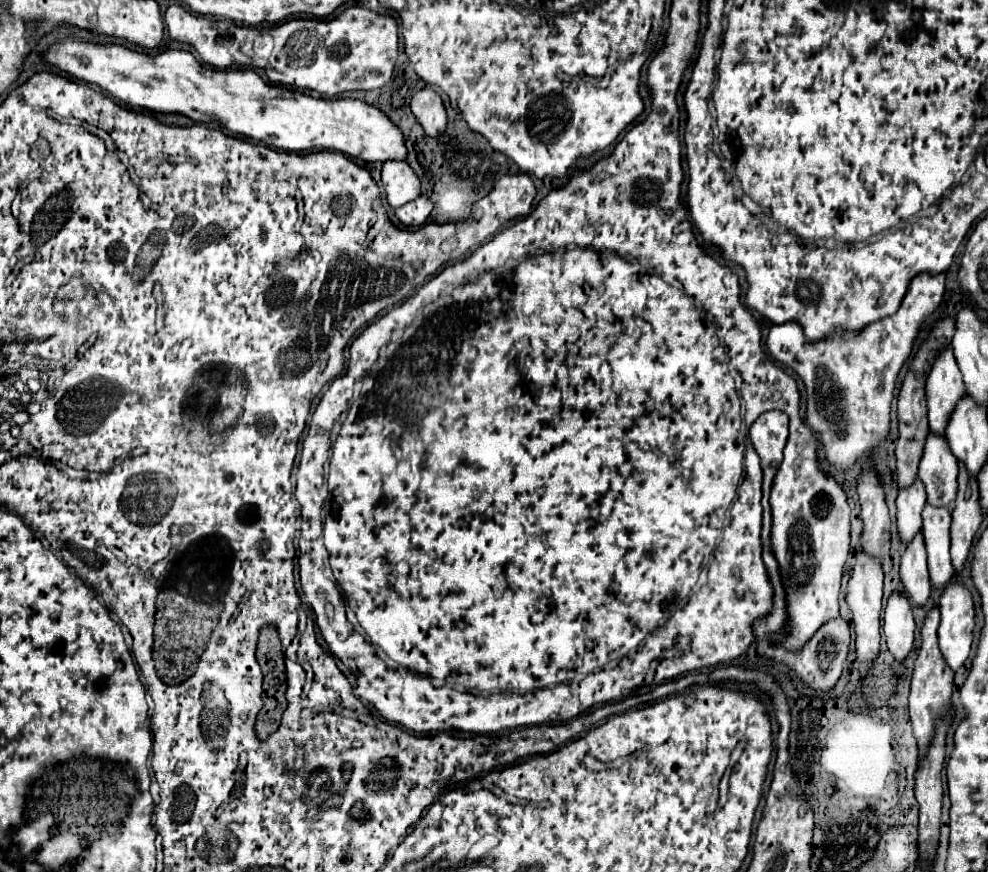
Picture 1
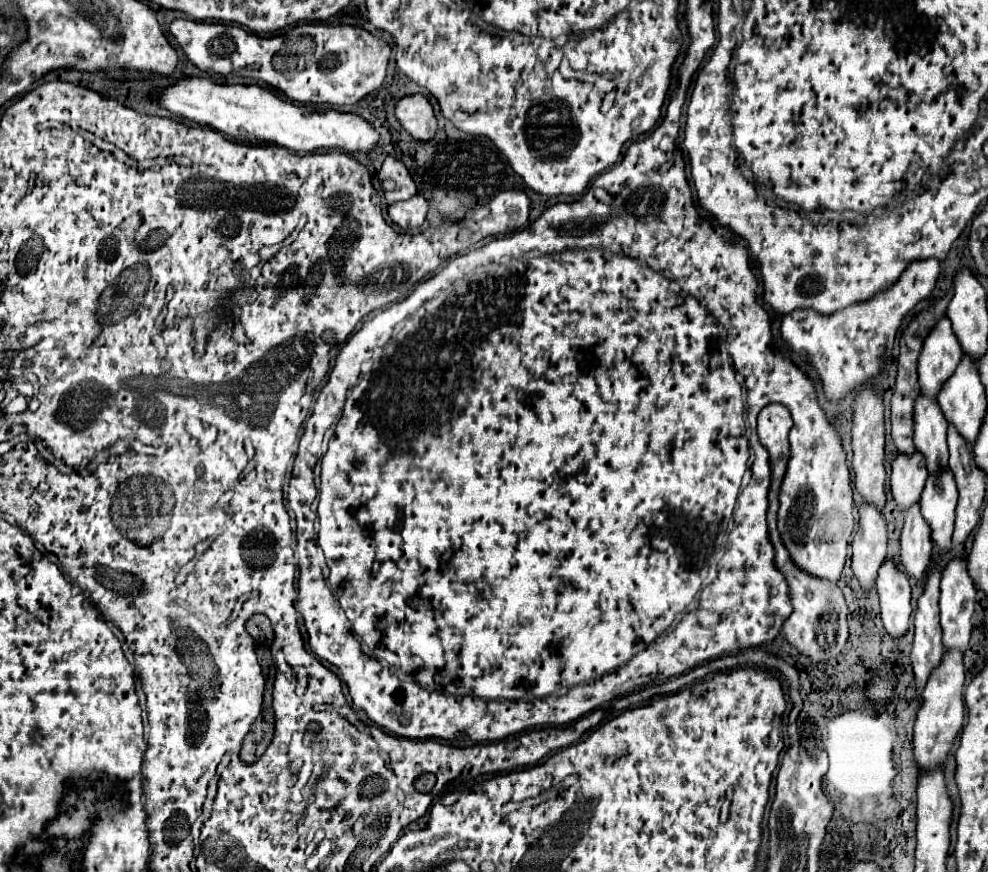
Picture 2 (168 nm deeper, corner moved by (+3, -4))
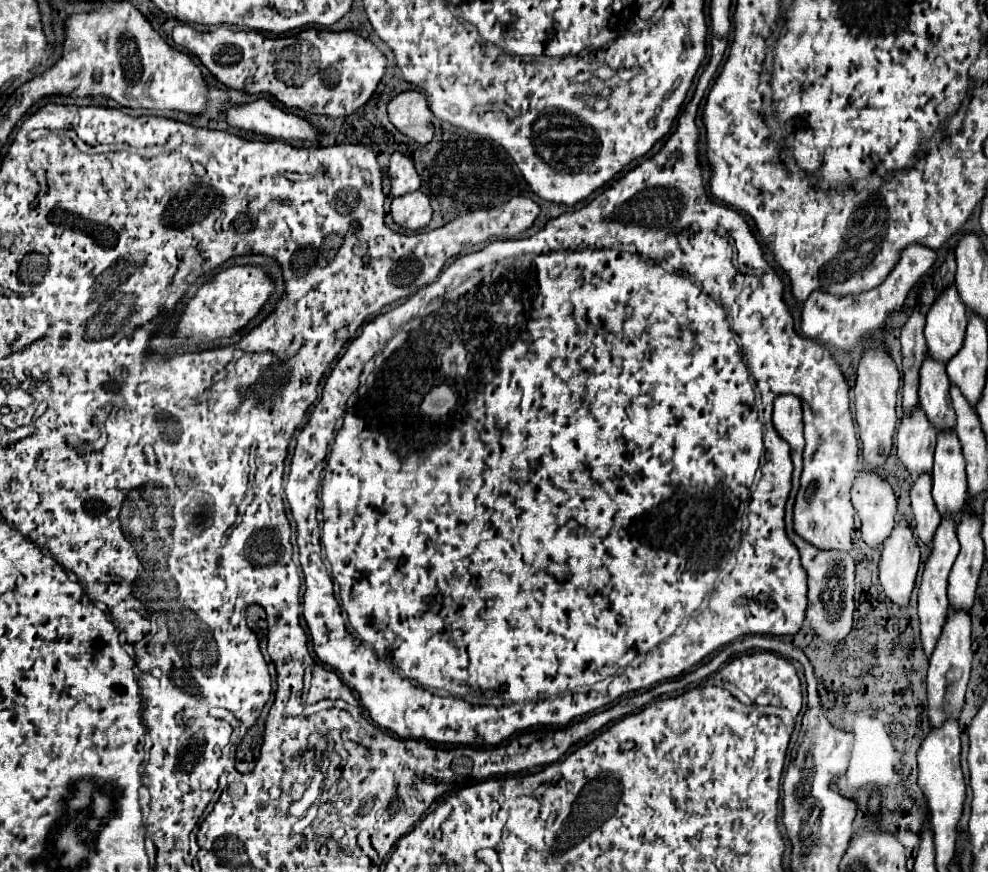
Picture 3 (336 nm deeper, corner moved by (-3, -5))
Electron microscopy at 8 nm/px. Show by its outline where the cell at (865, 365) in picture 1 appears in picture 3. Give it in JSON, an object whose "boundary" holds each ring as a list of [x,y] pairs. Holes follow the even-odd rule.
{"boundary":[[[912,244],[902,250],[894,270],[872,292],[852,296],[828,296],[826,292],[812,292],[812,296],[808,296],[808,300],[804,302],[802,310],[802,322],[800,322],[802,334],[826,346],[836,346],[842,350],[854,348],[860,340],[864,340],[864,336],[872,336],[876,330],[880,330],[892,312],[898,312],[902,308],[910,288],[928,274],[934,260],[936,254],[932,248]]]}

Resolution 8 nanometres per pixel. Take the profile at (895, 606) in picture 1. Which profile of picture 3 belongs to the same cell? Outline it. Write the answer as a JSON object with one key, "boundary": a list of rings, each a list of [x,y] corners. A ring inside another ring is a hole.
{"boundary":[[[900,518],[888,540],[884,540],[880,558],[880,584],[894,604],[908,606],[918,566],[918,540],[914,538],[908,522]]]}

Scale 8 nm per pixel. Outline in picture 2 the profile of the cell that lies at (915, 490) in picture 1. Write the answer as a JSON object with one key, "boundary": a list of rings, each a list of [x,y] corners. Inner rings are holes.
{"boundary":[[[914,453],[912,457],[898,455],[894,459],[890,473],[890,489],[900,513],[908,511],[910,505],[918,503],[926,477],[928,471],[924,465],[924,457],[920,453]]]}

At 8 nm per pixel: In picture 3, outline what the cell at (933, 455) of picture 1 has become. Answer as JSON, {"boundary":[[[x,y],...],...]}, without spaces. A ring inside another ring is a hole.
{"boundary":[[[926,354],[924,364],[920,366],[920,406],[926,412],[928,420],[938,428],[954,426],[954,408],[950,402],[950,384],[946,374],[946,364],[932,360]]]}

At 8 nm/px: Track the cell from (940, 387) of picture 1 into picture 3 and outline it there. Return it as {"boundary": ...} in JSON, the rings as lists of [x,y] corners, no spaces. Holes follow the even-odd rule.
{"boundary":[[[956,286],[944,288],[936,298],[936,304],[928,310],[926,320],[926,342],[932,358],[948,362],[960,348],[968,324],[968,310],[956,292]]]}

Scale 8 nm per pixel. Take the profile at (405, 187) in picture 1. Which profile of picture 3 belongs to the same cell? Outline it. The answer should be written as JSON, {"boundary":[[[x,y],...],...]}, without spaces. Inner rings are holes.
{"boundary":[[[394,152],[390,156],[388,174],[392,180],[392,194],[394,196],[402,196],[402,194],[408,194],[408,192],[414,192],[420,188],[420,178],[416,174],[412,160],[408,156],[404,156],[402,152]]]}

